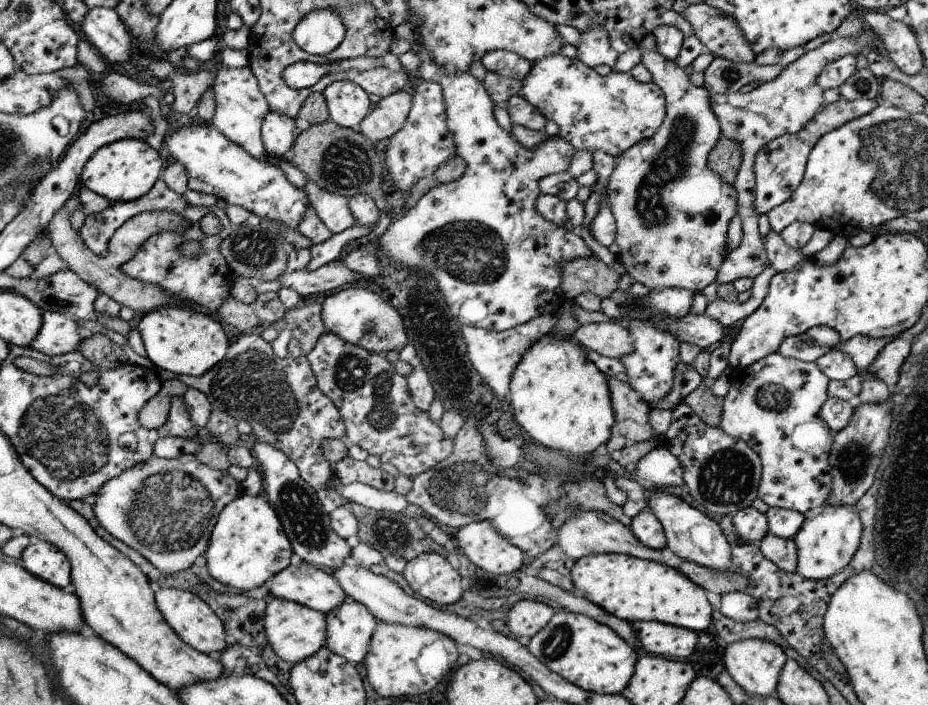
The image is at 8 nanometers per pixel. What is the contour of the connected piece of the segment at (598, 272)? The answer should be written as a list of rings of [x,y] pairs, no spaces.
[[[596,256],[562,261],[560,266],[561,287],[568,300],[574,300],[582,292],[592,292],[604,299],[618,290],[621,275]]]

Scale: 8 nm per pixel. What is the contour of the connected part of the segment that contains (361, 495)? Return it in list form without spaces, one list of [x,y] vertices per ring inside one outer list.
[[[336,481],[331,487],[348,498],[349,501],[368,506],[372,510],[394,510],[402,512],[408,506],[406,497],[396,491],[381,491],[364,483],[352,483],[342,485]]]

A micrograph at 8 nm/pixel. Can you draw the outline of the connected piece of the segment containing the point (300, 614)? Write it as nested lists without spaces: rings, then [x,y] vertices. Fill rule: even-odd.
[[[272,598],[267,603],[263,628],[266,638],[278,658],[292,662],[292,664],[304,661],[305,658],[312,657],[314,653],[317,653],[325,645],[328,630],[326,615],[322,611],[279,598]]]

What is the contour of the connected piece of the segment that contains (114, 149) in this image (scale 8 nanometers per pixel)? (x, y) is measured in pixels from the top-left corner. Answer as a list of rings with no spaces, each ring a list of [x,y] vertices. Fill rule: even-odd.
[[[120,139],[96,150],[84,165],[80,187],[86,187],[110,202],[130,202],[144,197],[156,184],[162,170],[162,158],[152,146],[142,139]]]

